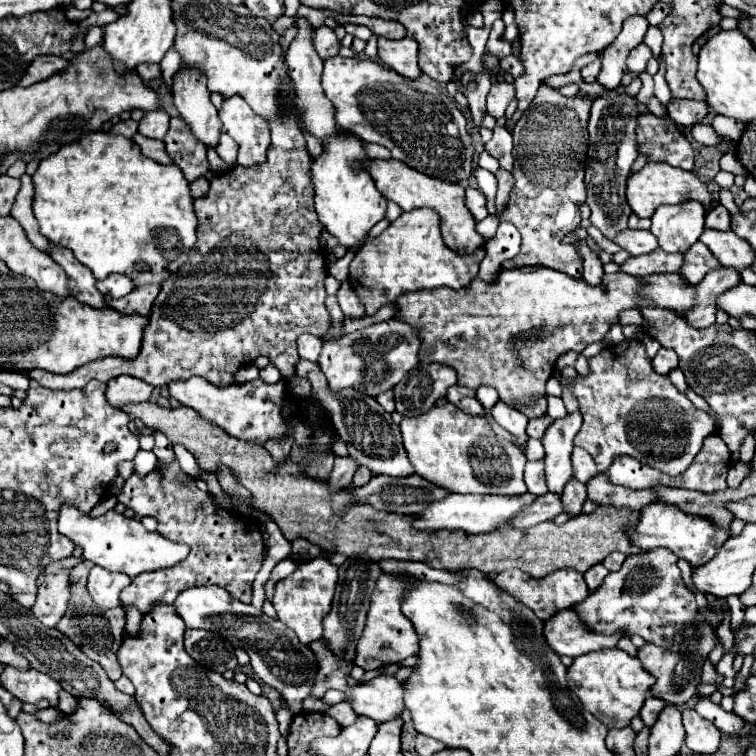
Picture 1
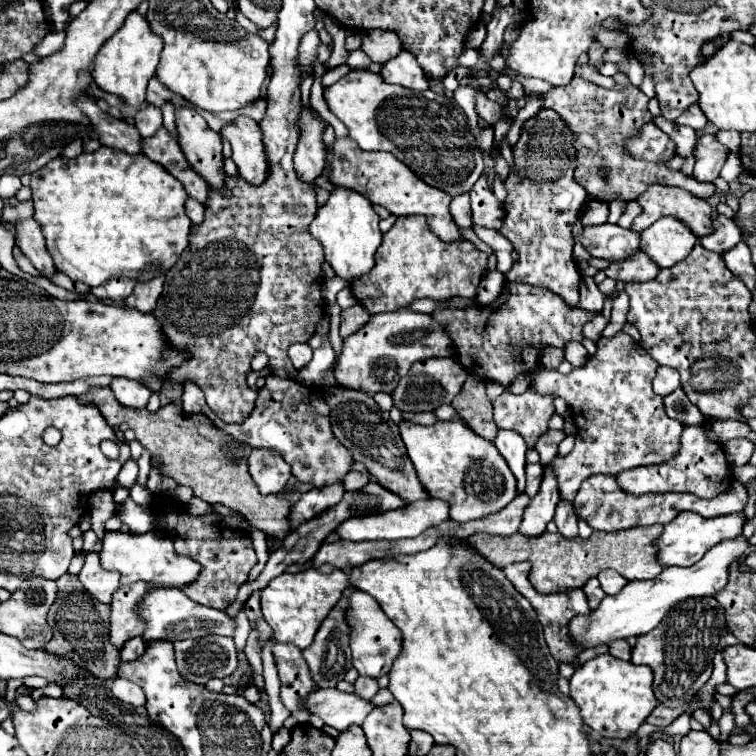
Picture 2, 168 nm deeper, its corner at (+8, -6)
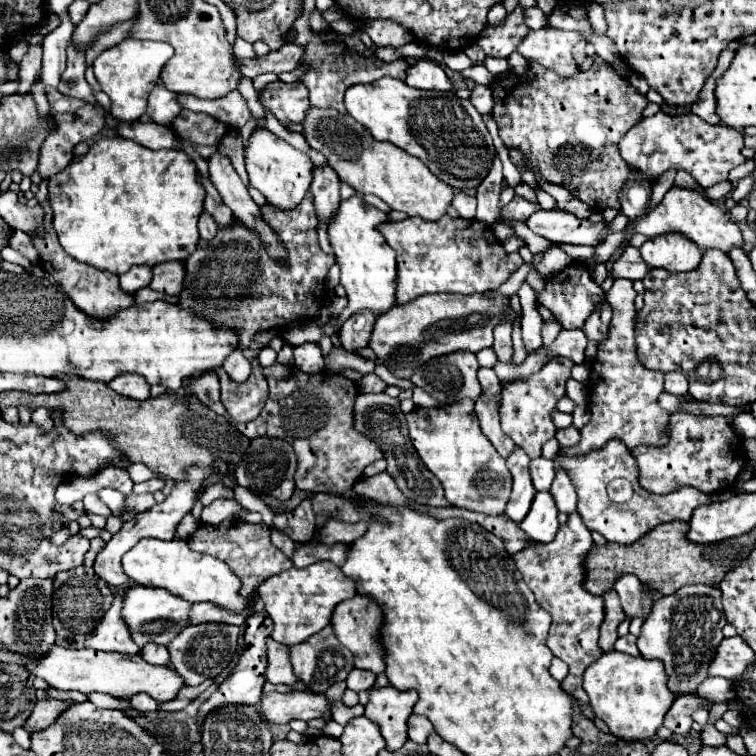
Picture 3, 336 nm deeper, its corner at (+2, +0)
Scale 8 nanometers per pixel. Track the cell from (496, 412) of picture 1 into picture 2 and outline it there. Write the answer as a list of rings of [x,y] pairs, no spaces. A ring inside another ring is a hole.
[[[498,431],[494,441],[500,455],[506,459],[510,471],[516,477],[518,493],[524,493],[524,465],[526,465],[526,443],[516,431]]]

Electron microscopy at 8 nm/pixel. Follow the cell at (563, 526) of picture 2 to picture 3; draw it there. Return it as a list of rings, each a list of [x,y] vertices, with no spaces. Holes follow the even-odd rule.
[[[574,511],[568,515],[568,521],[558,529],[552,542],[528,545],[526,549],[512,555],[516,567],[524,575],[524,581],[536,595],[538,605],[542,605],[552,615],[548,647],[556,657],[560,657],[570,667],[568,677],[562,681],[562,689],[586,705],[582,713],[588,719],[594,719],[594,713],[582,689],[582,673],[592,661],[596,661],[602,655],[602,649],[598,647],[598,627],[602,623],[602,597],[586,593],[586,589],[582,589],[582,579],[584,579],[582,561],[585,561],[591,547],[590,531],[586,529],[582,517]]]

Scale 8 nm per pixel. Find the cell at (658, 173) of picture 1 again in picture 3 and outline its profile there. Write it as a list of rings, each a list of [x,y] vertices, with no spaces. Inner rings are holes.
[[[676,185],[644,217],[626,225],[626,229],[618,231],[620,239],[624,239],[626,231],[642,233],[646,237],[658,237],[666,231],[678,231],[678,233],[686,235],[688,239],[692,239],[696,245],[700,245],[702,251],[704,249],[722,249],[724,253],[728,253],[730,247],[734,247],[734,245],[740,247],[742,245],[742,235],[740,235],[740,229],[738,229],[736,221],[732,221],[718,205],[714,205],[702,193],[698,193],[694,189],[682,189],[682,187],[676,187]]]

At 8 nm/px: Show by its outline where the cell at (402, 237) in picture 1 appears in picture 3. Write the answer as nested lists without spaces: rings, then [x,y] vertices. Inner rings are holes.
[[[444,215],[440,221],[426,221],[422,217],[408,217],[404,221],[386,221],[378,227],[386,237],[388,245],[396,251],[398,277],[396,277],[396,305],[404,305],[414,297],[426,293],[484,293],[498,289],[512,271],[516,271],[524,261],[518,253],[506,253],[502,243],[494,237],[492,227],[478,225],[478,221],[452,219]]]

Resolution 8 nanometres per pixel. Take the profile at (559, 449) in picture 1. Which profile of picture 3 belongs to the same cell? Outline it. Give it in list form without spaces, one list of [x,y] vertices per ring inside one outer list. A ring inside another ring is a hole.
[[[538,491],[520,529],[532,541],[550,543],[558,531],[558,507],[550,491]]]

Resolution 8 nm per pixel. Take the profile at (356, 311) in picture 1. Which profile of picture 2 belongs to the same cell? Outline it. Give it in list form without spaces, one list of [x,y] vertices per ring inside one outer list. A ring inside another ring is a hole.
[[[354,305],[350,309],[342,311],[342,323],[340,323],[340,337],[346,339],[348,335],[356,333],[360,327],[364,327],[364,323],[368,323],[370,315],[368,309],[364,309],[362,305]]]

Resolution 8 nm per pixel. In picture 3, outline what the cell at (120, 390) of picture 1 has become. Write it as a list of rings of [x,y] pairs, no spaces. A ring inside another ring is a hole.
[[[120,373],[114,381],[110,381],[110,389],[140,401],[150,397],[150,385],[146,383],[144,377],[138,377],[134,373]]]

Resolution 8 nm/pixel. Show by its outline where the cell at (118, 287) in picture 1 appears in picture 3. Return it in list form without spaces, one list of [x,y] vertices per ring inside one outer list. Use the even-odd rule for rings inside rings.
[[[132,267],[128,273],[120,275],[120,289],[126,293],[134,293],[150,283],[150,267]]]

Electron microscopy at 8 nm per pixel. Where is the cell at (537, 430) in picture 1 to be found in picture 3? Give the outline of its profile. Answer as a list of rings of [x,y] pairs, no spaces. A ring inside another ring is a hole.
[[[566,427],[566,429],[558,429],[556,431],[556,439],[562,447],[570,447],[570,445],[576,445],[578,443],[578,437],[580,433],[574,429],[574,427]]]

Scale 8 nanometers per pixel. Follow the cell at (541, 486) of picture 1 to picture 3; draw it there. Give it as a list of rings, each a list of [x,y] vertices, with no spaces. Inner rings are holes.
[[[538,457],[530,461],[530,475],[536,491],[548,491],[554,481],[554,465],[550,459]]]

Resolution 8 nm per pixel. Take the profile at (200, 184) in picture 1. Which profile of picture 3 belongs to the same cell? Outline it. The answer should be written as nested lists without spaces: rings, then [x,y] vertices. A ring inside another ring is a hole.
[[[202,211],[200,221],[198,221],[198,229],[200,229],[200,237],[202,239],[212,239],[214,233],[218,231],[218,225],[212,221],[212,217],[210,217],[208,211]]]

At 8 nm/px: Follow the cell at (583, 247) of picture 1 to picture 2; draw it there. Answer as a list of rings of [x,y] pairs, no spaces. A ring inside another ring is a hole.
[[[584,277],[582,285],[580,285],[580,303],[578,303],[578,307],[586,309],[586,311],[600,313],[602,307],[604,307],[604,301],[606,301],[606,295],[598,291],[598,285],[594,283],[594,279]]]

